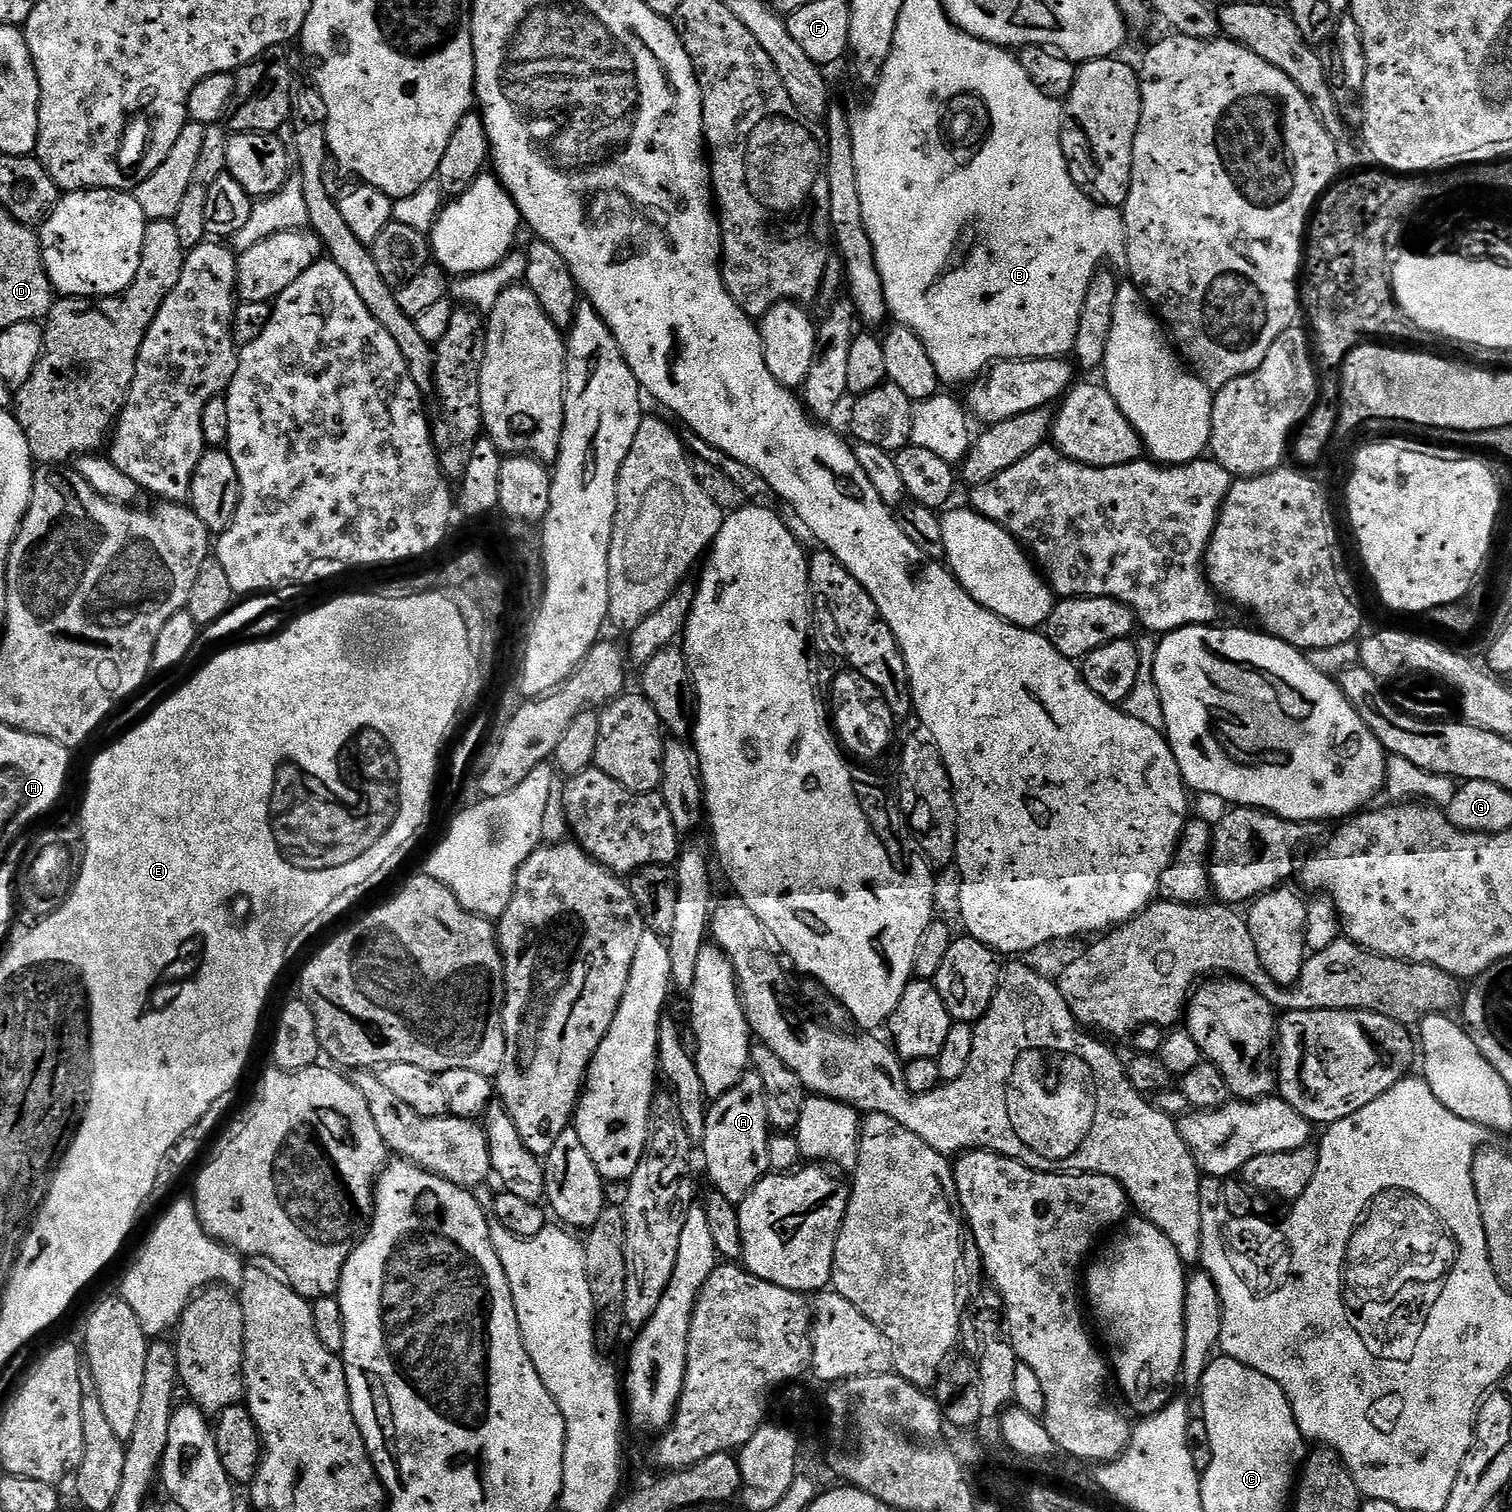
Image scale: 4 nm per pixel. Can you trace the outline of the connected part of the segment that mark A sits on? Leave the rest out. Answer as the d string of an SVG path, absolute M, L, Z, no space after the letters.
M753 1070L745 1071L739 1082L726 1094L715 1097L711 1101L706 1126L704 1127L704 1168L708 1171L708 1176L712 1179L711 1187L715 1191L722 1193L731 1204L739 1206L750 1194L752 1187L759 1180L769 1175L768 1166L768 1137L770 1135L770 1125L766 1114L766 1094L762 1086L762 1078Z

